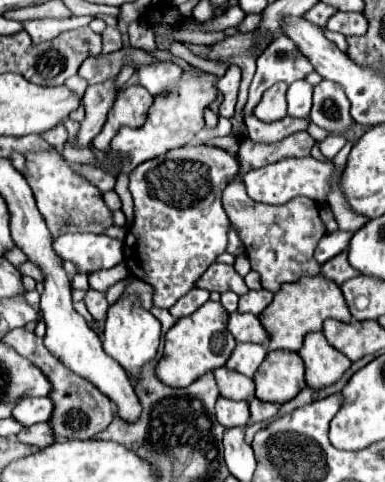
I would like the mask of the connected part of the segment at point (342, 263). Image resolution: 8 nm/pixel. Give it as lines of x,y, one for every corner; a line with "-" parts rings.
342,251
342,253
336,255
334,259
330,259
326,265
322,265
322,275
324,275
326,279
338,283
338,285
344,283
344,281
348,281
350,277
360,275
360,273
348,263
348,257
346,257
346,255
348,255
348,253

